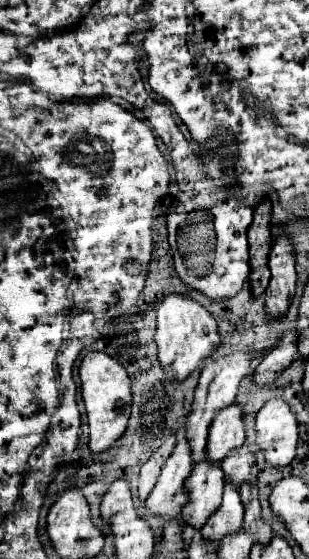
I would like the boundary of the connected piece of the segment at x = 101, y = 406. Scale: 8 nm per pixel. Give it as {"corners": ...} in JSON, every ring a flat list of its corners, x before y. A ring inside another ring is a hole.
{"corners":[[89,352,81,366,81,394,87,408,87,422,89,422,89,450,91,454,105,452,113,446,117,438,123,436,127,430,127,420,131,414,131,380,127,370,109,354,103,352]]}

